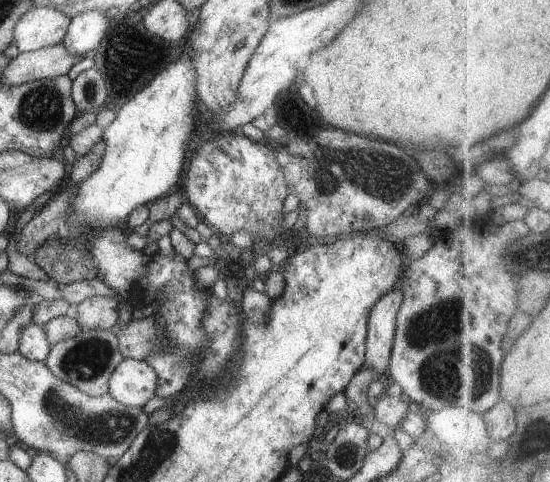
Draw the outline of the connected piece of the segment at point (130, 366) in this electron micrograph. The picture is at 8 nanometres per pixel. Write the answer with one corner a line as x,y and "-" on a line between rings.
124,358
108,382
109,394
123,406
142,408
156,395
158,374
145,359

